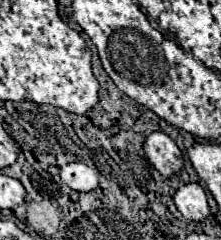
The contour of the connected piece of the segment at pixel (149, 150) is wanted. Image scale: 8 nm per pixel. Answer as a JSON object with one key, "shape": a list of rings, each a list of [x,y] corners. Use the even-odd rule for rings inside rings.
{"shape":[[[155,131],[145,139],[145,153],[151,165],[165,177],[183,171],[185,159],[177,143],[163,131]]]}

